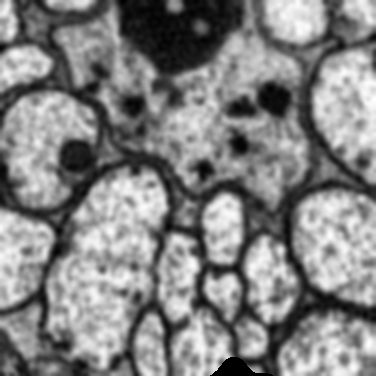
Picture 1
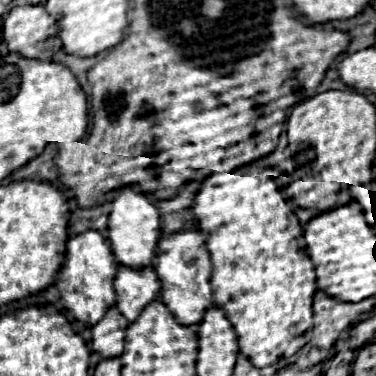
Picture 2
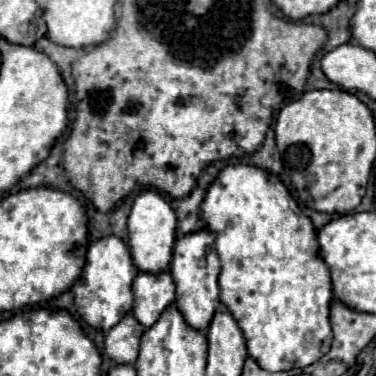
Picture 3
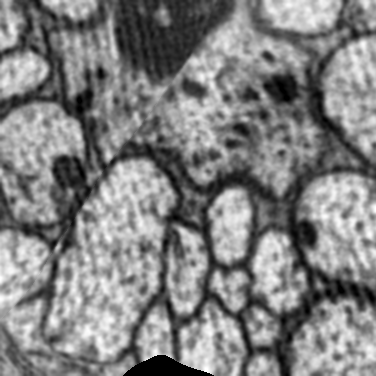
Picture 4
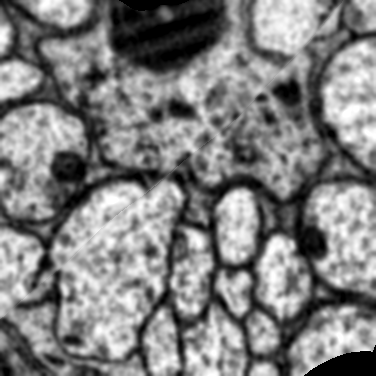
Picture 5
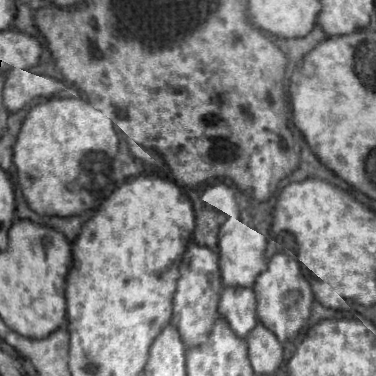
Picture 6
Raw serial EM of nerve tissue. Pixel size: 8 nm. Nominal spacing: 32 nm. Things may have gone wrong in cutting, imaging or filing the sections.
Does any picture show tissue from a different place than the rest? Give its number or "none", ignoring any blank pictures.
none

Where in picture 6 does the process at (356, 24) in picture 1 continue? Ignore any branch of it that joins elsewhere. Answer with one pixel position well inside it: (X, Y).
(347, 6)

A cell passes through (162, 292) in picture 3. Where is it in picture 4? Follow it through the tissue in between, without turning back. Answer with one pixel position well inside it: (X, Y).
(230, 285)

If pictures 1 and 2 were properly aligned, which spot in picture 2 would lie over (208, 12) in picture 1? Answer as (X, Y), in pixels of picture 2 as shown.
(179, 12)

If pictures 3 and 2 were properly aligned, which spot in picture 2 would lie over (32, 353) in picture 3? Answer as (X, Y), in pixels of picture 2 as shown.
(25, 352)

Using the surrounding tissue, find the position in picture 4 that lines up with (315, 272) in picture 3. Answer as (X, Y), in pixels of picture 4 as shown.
(70, 260)

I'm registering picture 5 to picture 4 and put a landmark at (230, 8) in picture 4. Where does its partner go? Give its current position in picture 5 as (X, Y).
(225, 28)

